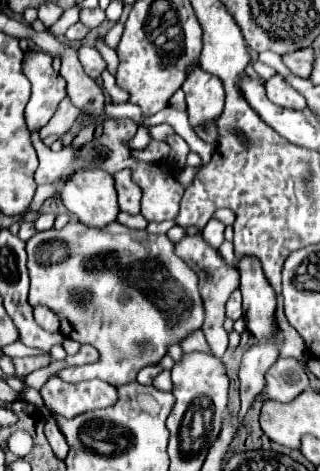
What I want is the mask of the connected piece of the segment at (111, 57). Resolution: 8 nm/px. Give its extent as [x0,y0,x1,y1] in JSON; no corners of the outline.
[97,40,119,76]

